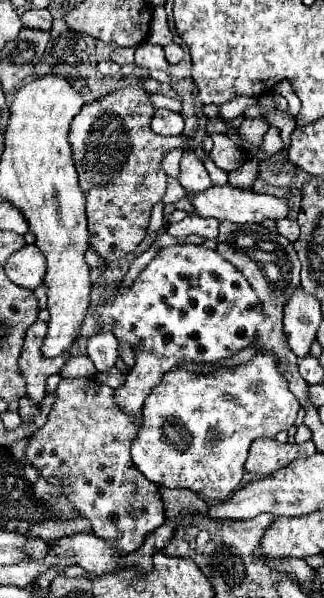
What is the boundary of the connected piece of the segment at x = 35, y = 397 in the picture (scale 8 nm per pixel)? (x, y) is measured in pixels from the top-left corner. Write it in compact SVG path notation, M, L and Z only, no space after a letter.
M36 321L30 331L26 331L24 337L24 351L20 355L20 371L26 379L28 397L34 403L40 403L46 391L46 379L62 369L62 365L68 361L70 353L58 355L54 359L46 359L42 355L42 341L46 337L46 321Z

